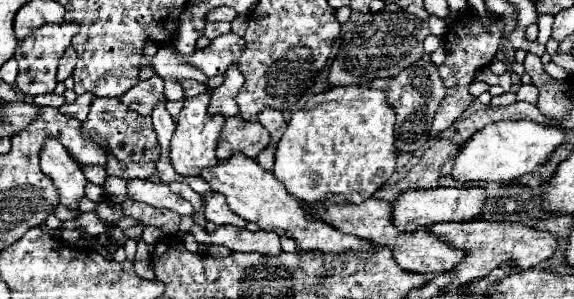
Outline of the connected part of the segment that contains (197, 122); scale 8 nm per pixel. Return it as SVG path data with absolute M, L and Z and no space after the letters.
M209 95L187 97L183 103L183 109L179 113L177 129L175 129L175 135L171 139L171 165L183 177L197 175L201 169L217 165L215 147L217 147L217 139L219 139L219 133L223 129L225 117L209 115L207 105L209 105Z

